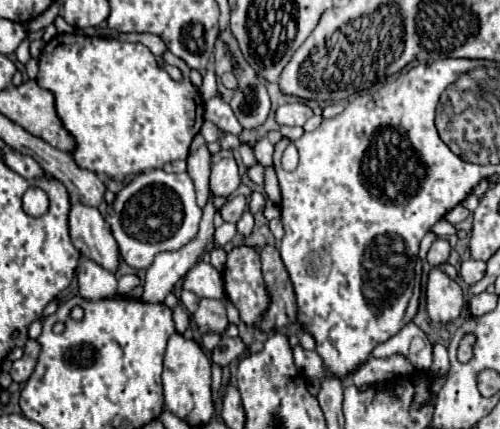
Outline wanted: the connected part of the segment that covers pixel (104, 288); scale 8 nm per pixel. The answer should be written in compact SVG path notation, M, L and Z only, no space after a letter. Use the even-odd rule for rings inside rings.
M81 257L77 267L77 281L81 297L89 301L97 301L99 297L115 297L117 295L117 279L113 273L105 271L95 261Z

